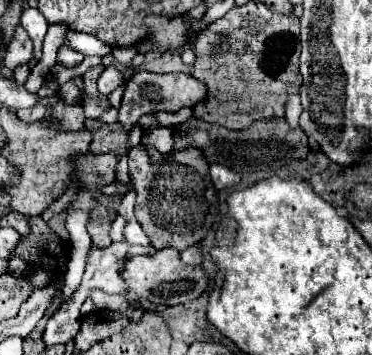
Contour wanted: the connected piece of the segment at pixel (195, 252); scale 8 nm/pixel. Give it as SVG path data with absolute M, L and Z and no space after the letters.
M199 245L181 251L181 261L187 263L187 265L199 265L201 259L203 259L203 255L201 255L201 247Z

